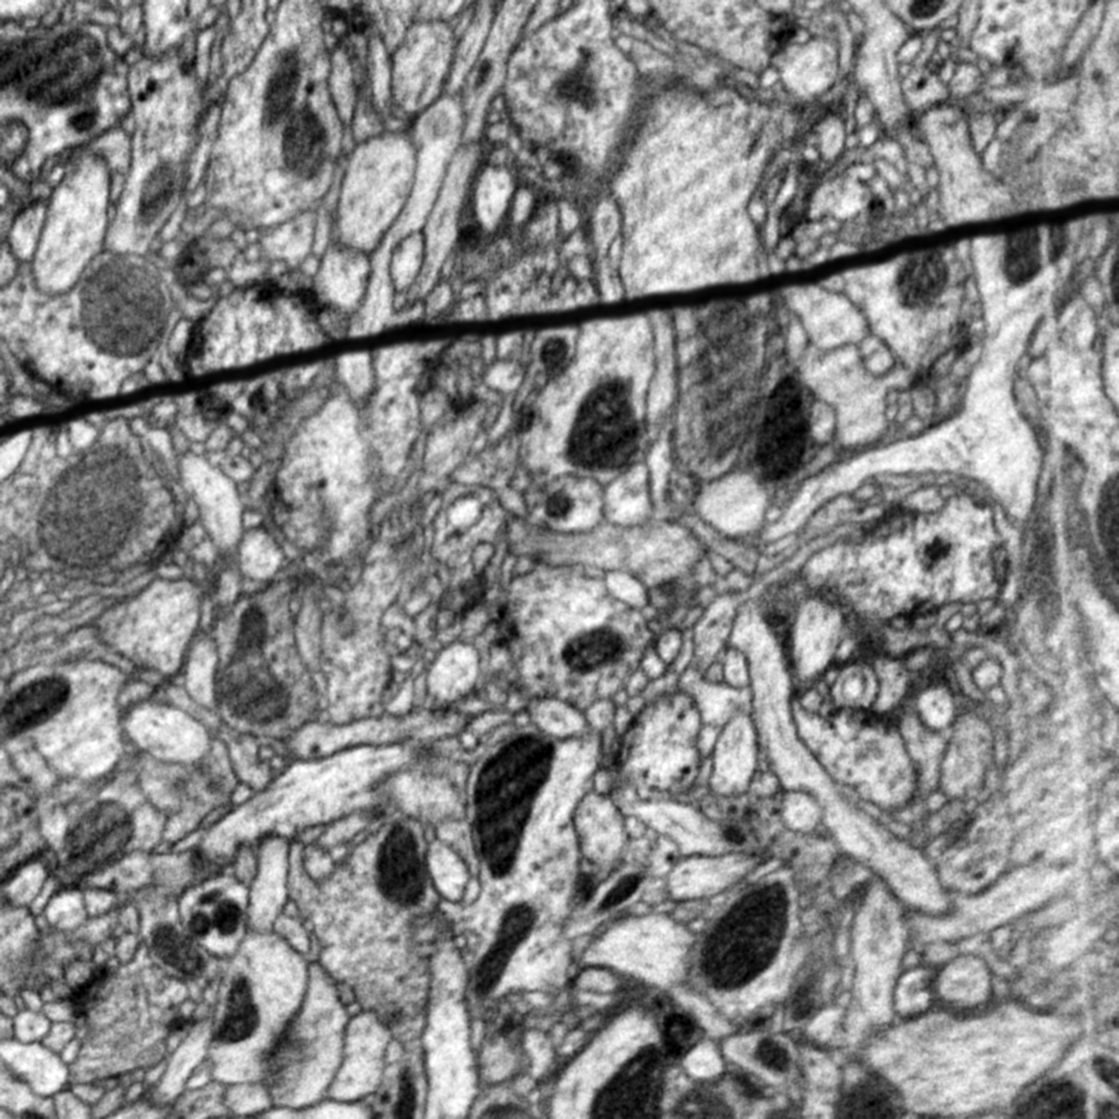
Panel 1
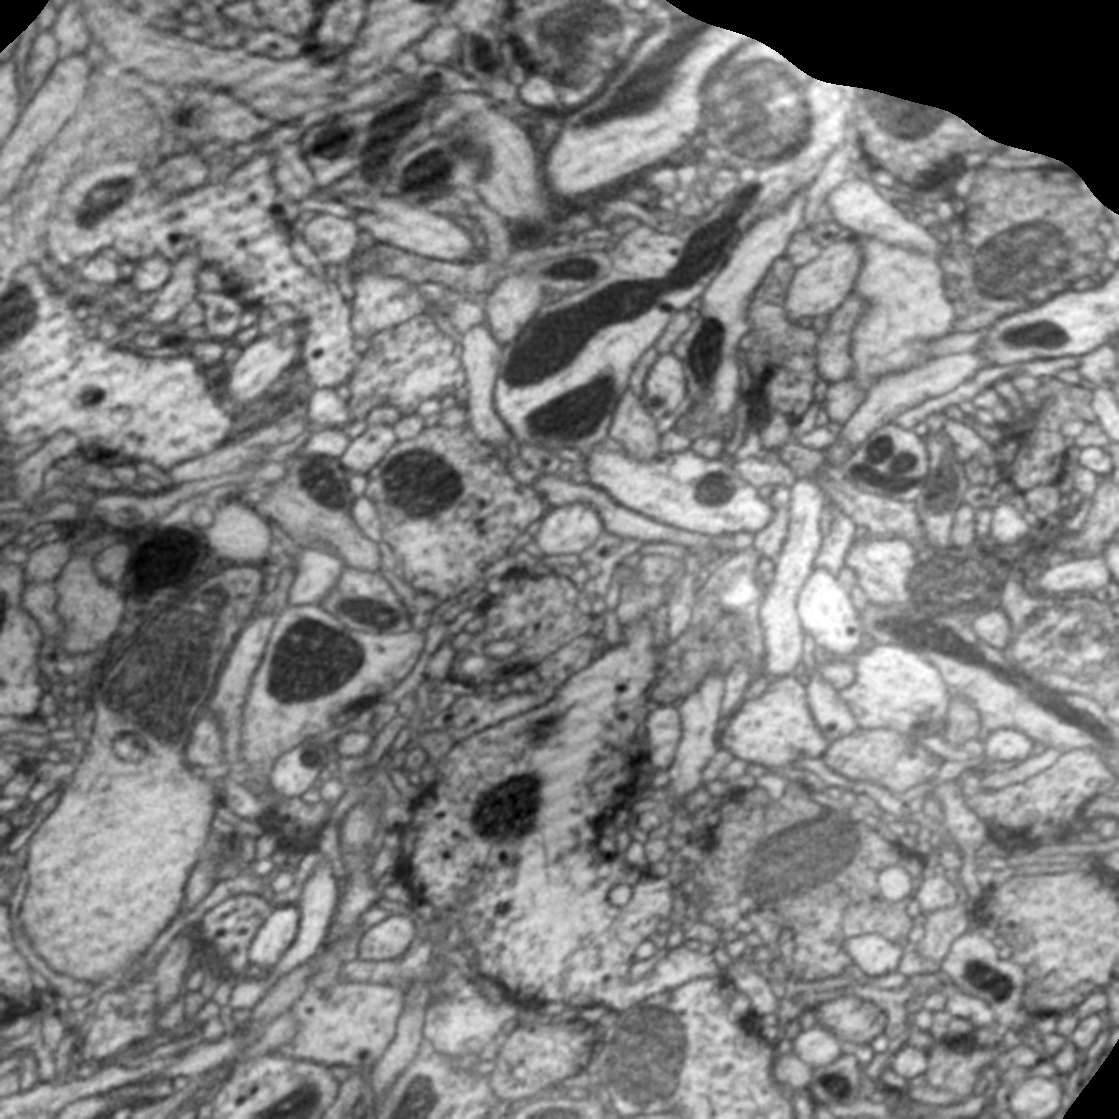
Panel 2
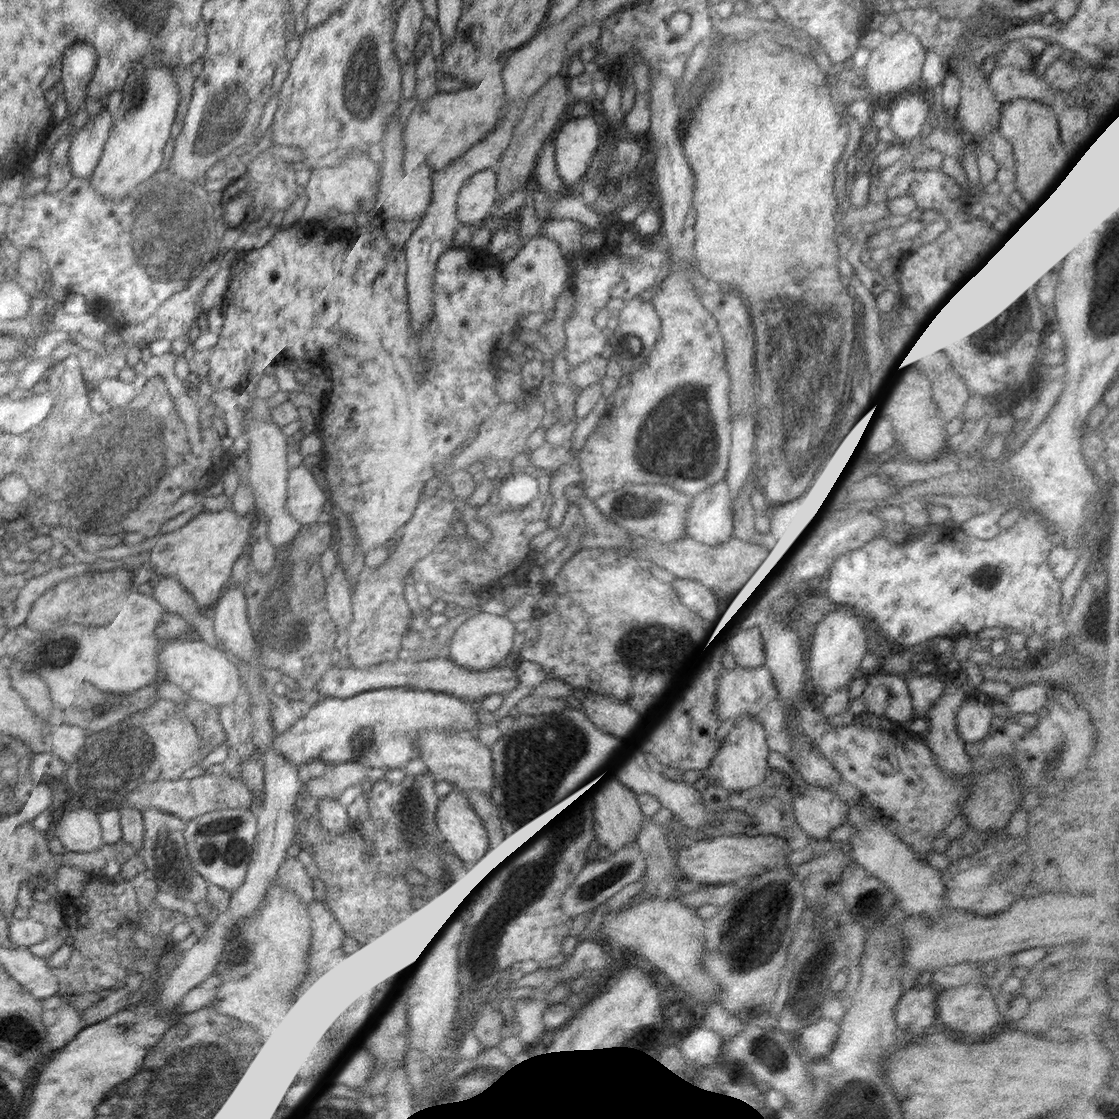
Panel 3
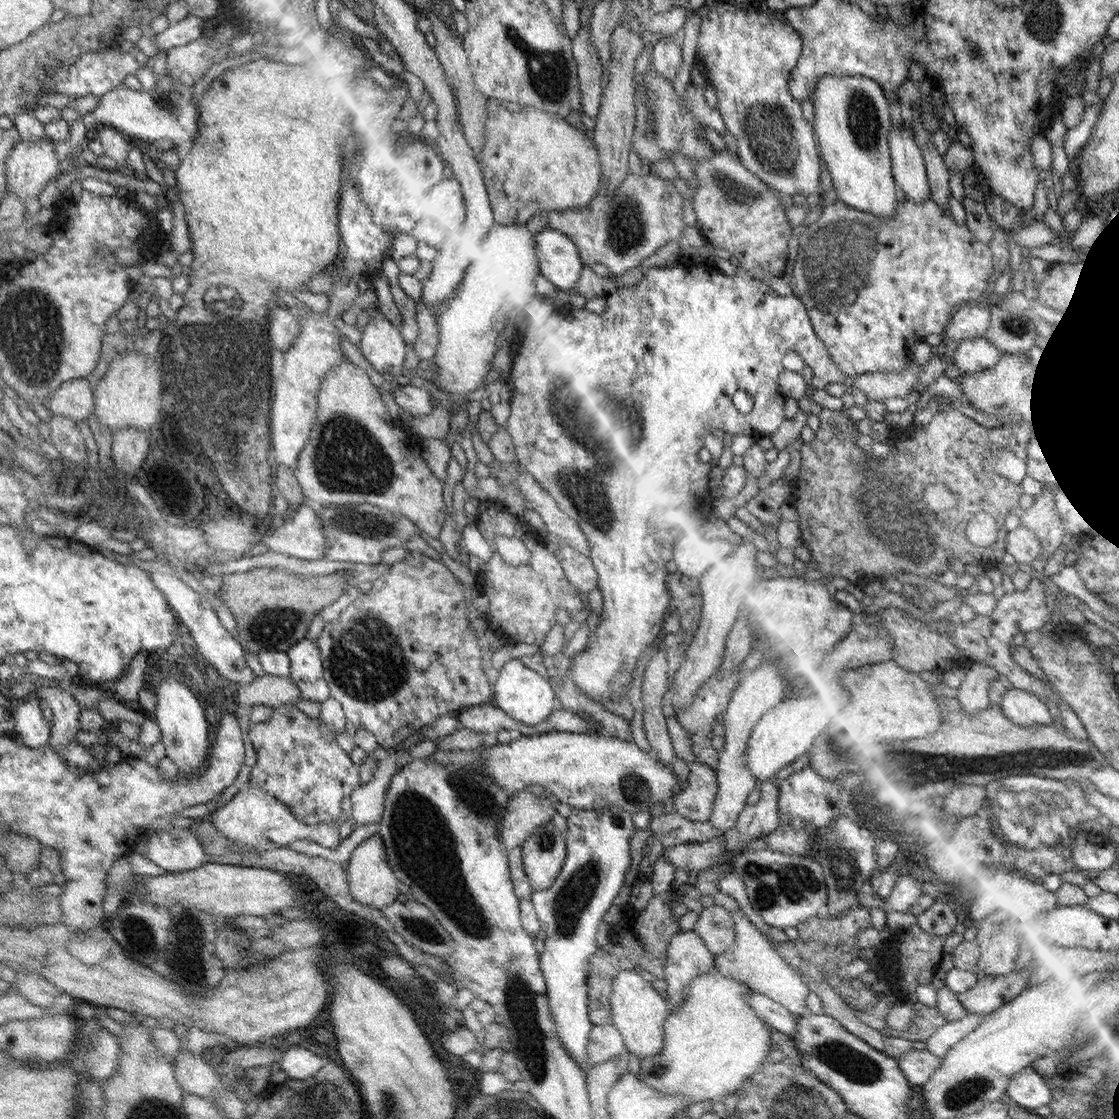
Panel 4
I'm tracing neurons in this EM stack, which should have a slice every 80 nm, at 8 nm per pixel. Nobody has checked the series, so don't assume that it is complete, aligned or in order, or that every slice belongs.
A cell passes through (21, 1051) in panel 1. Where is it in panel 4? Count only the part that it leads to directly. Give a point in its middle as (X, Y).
(944, 1037)

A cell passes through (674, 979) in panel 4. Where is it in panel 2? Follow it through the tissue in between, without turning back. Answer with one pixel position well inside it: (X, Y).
(833, 360)

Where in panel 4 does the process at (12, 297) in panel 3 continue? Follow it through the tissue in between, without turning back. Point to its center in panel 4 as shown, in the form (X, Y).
(972, 356)

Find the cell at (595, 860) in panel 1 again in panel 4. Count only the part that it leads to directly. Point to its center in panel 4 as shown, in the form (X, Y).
(372, 883)

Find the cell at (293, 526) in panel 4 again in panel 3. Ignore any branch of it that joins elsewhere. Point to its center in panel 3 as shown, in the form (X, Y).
(710, 520)

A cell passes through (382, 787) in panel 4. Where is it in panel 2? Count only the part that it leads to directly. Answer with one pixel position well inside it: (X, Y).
(481, 356)

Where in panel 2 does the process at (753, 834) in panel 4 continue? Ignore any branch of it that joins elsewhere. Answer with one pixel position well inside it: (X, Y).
(835, 545)

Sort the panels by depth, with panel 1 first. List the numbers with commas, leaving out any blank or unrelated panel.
1, 3, 2, 4

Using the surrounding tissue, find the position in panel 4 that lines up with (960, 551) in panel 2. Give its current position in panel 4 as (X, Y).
(883, 841)

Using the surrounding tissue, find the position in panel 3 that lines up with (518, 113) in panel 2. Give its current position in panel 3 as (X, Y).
(711, 1014)

